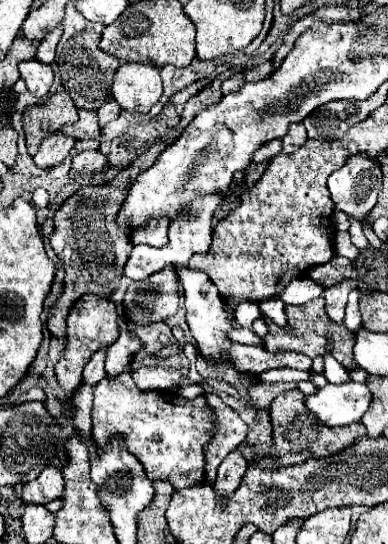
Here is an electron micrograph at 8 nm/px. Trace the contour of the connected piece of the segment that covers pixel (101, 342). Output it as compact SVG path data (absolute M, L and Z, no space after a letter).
M82 296L74 308L70 310L68 318L66 318L66 350L64 356L58 360L56 364L56 376L58 382L62 384L64 392L72 392L74 388L80 386L82 380L82 368L86 366L86 362L90 360L90 356L100 350L102 346L110 346L116 336L118 336L118 314L116 314L116 306L112 300L102 298L102 296Z

